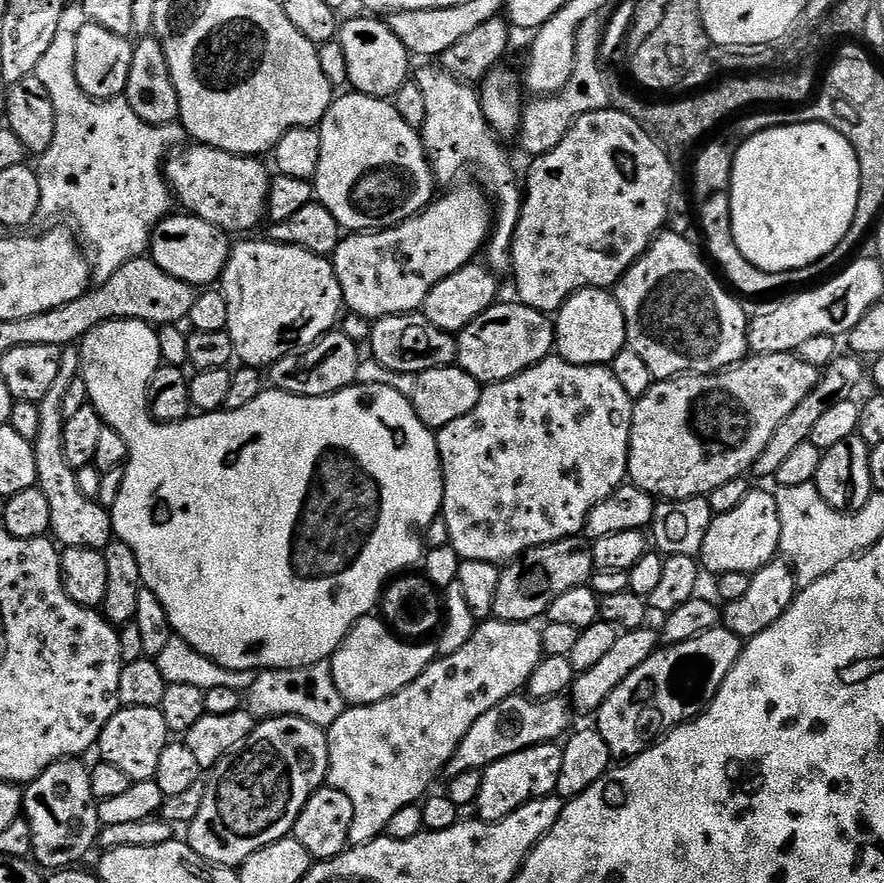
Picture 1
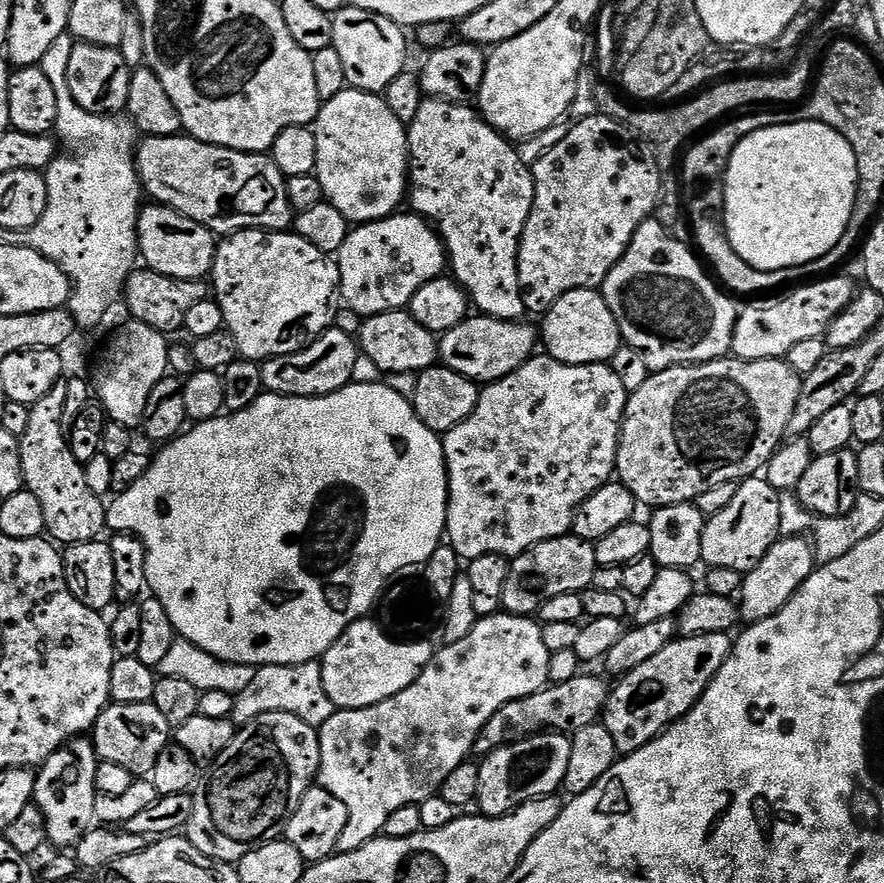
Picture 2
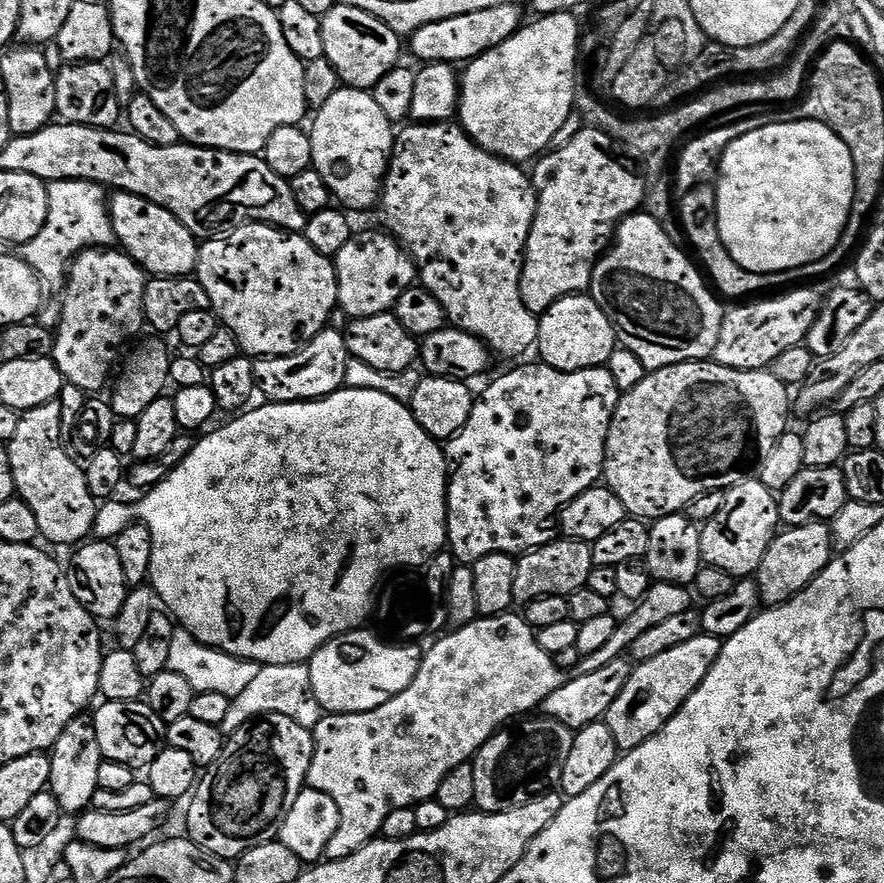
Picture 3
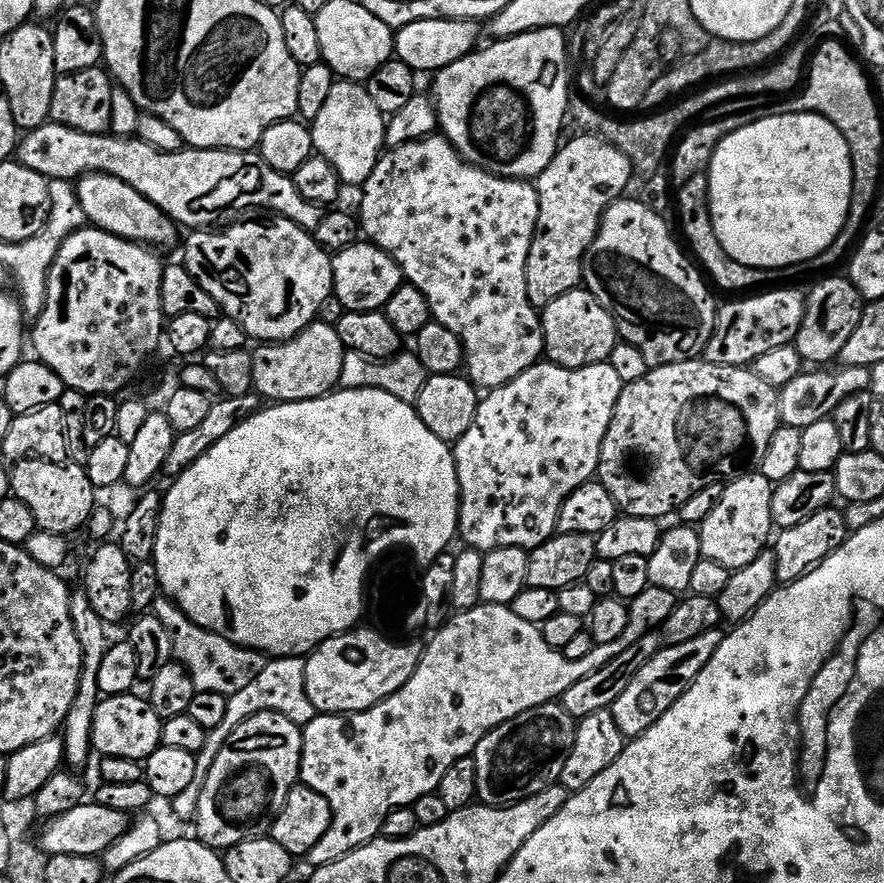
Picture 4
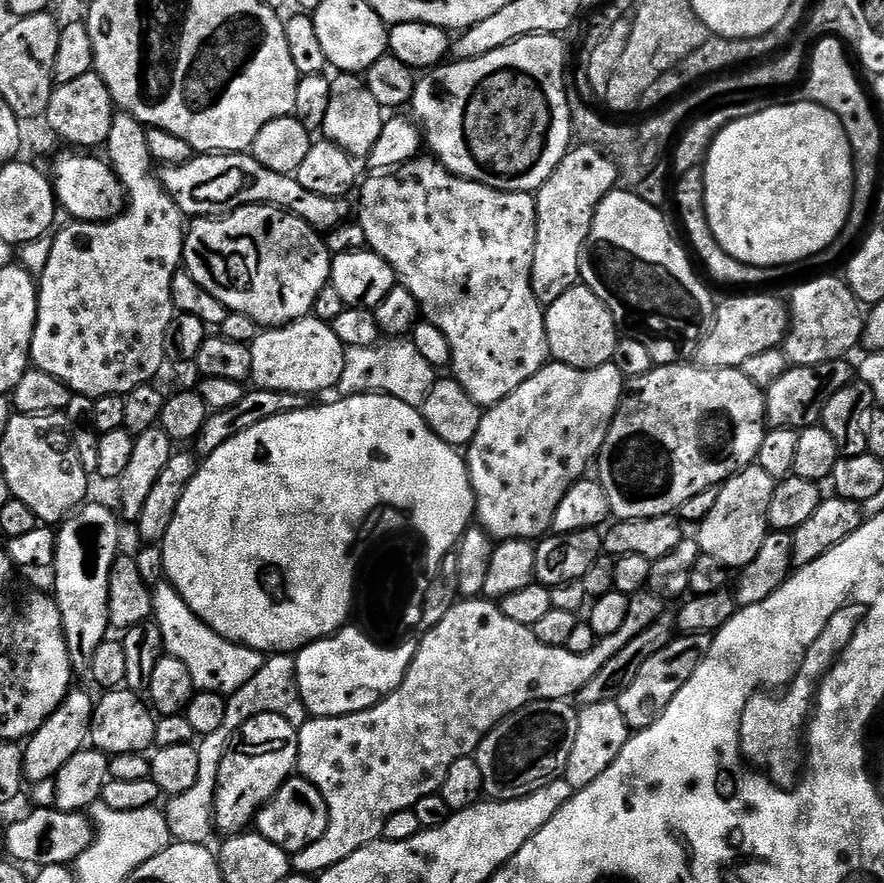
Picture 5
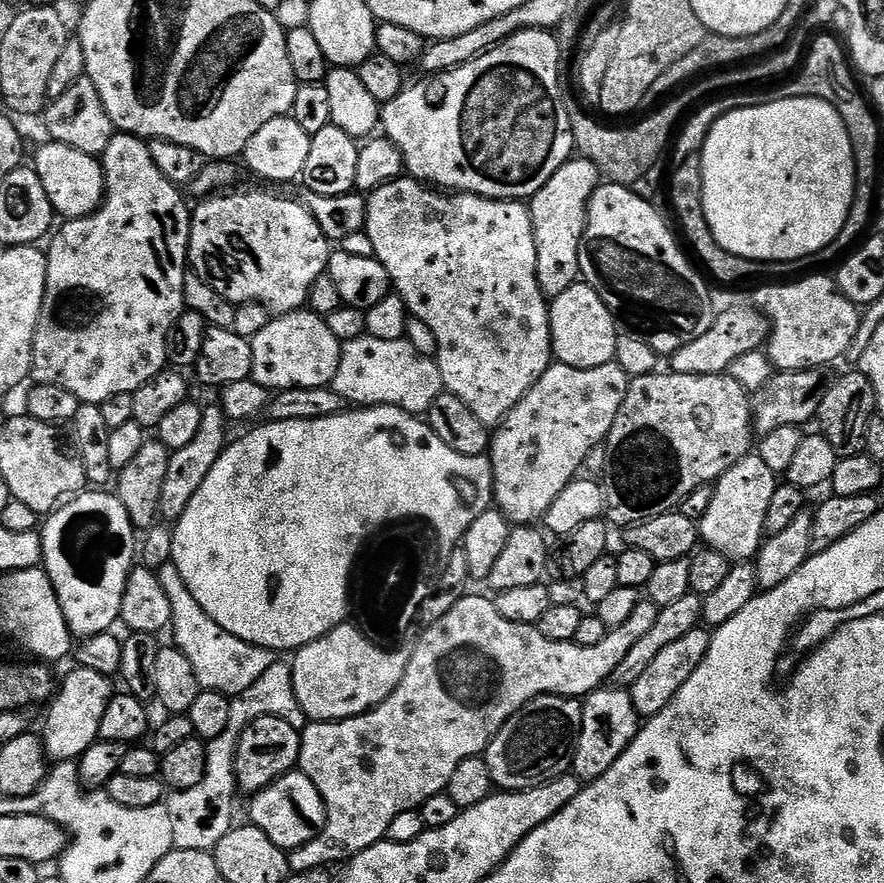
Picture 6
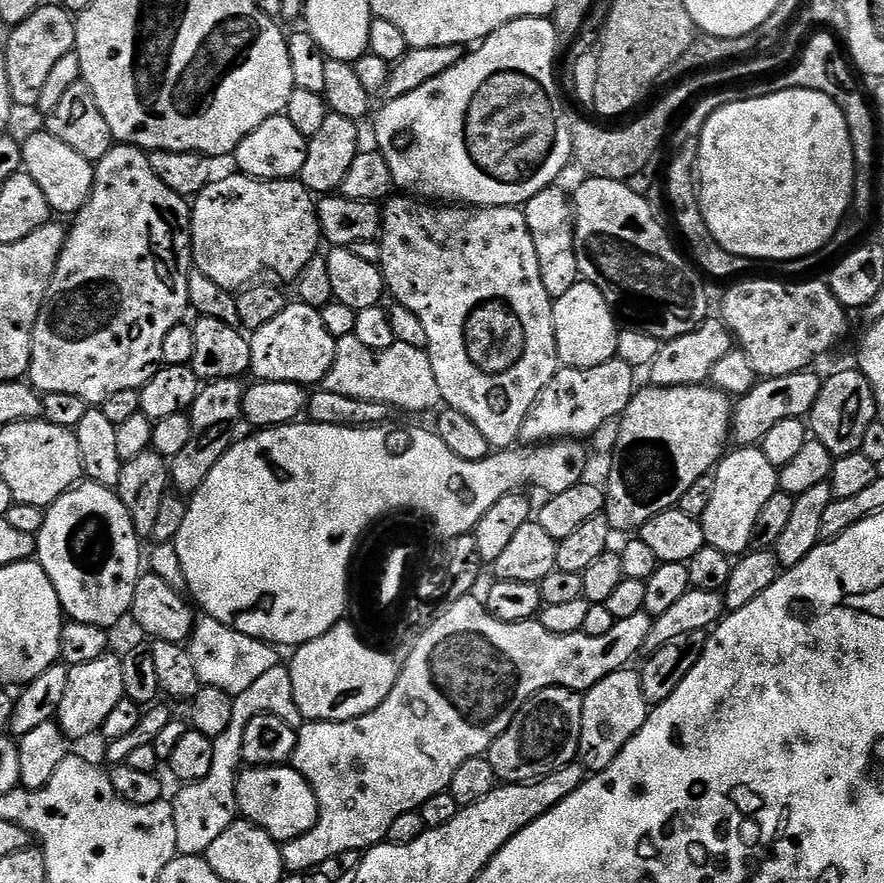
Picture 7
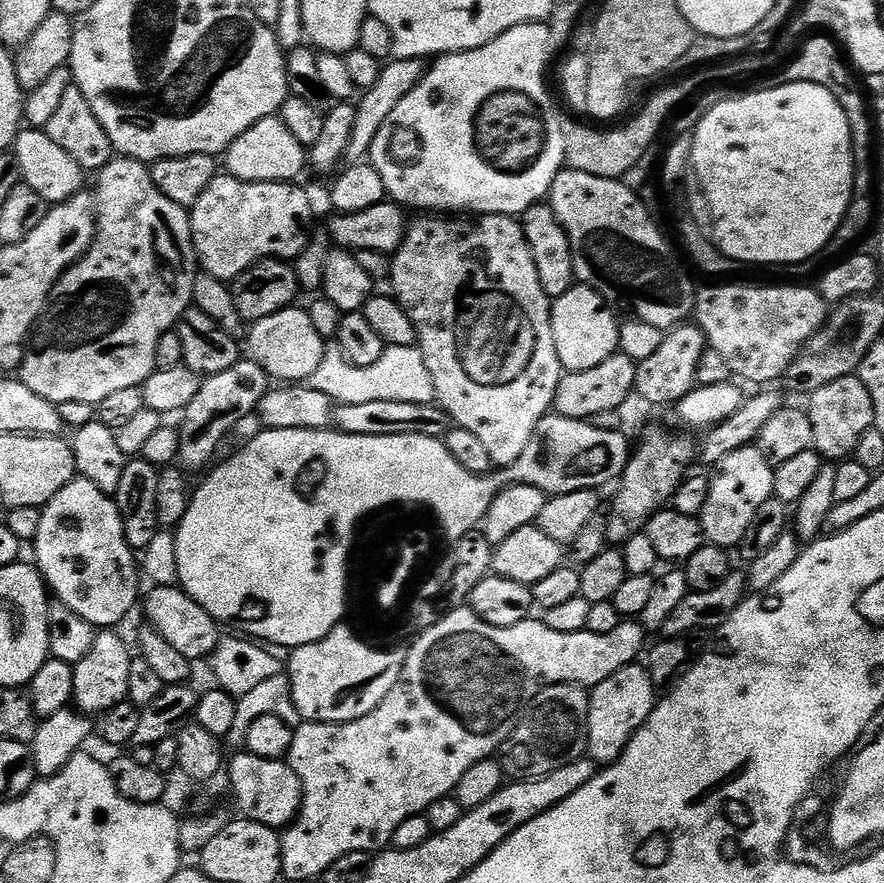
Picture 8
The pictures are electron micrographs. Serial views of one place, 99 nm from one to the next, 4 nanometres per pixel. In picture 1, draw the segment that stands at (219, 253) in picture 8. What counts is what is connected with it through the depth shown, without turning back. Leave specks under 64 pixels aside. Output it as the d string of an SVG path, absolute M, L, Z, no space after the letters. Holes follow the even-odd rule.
M252 238L241 239L244 241L229 251L218 288L230 310L227 332L234 342L235 359L249 368L267 370L297 345L308 348L333 331L345 307L344 295L329 257L276 244L271 238L248 239Z

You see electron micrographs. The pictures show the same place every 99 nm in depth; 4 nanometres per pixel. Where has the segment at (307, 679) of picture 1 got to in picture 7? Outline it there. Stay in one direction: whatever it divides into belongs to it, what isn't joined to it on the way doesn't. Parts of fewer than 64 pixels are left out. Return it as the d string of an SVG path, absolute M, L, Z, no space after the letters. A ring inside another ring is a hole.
M278 666L274 670L266 670L262 678L254 681L254 686L249 686L242 690L232 701L234 715L230 717L230 726L226 726L226 731L218 734L218 738L212 741L214 746L214 758L210 765L210 774L202 778L197 784L185 784L179 790L176 797L171 797L170 803L174 810L174 834L178 838L176 843L177 853L181 856L204 856L214 841L222 835L222 830L226 830L235 824L238 819L238 809L236 807L236 777L242 768L240 758L240 747L242 746L242 734L246 734L246 726L255 716L277 716L286 722L286 726L297 730L304 727L306 721L304 715L298 710L298 702L294 702L294 686L290 682L290 674L287 667Z

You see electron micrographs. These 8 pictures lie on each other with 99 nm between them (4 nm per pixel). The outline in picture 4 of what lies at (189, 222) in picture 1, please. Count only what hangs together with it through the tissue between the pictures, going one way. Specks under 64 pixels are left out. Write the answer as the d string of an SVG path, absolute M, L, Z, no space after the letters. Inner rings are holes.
M92 172L80 177L75 185L76 197L84 211L84 219L91 227L101 228L120 236L123 240L135 240L137 244L151 246L153 249L168 248L176 240L178 225L175 220L162 211L154 202L150 202L134 186L122 182L122 178L107 176L101 172Z

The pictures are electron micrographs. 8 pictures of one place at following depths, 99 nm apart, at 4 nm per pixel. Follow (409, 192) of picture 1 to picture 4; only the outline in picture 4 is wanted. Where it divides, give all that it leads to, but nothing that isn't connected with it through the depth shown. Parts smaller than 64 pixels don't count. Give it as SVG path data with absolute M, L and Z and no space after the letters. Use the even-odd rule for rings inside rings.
M338 82L334 90L330 90L330 98L326 98L322 111L316 120L311 121L310 127L313 149L334 166L341 185L362 186L366 178L374 174L374 166L378 166L386 148L386 117L382 110L378 110L378 106L374 106L374 98L370 98L363 83Z

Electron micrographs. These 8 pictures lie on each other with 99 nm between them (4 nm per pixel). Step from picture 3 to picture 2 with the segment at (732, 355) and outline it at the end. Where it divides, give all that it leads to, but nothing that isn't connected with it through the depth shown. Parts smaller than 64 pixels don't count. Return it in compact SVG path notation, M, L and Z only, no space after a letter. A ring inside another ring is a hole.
M832 274L827 278L820 278L817 284L812 282L805 283L804 287L797 292L789 292L783 298L776 298L771 304L771 299L760 298L755 302L748 302L745 308L739 309L736 325L734 326L734 338L732 339L731 355L738 360L779 360L787 357L788 352L794 346L798 346L798 342L807 342L809 338L821 338L828 331L830 322L834 322L834 318L842 310L846 310L846 306L852 301L854 295L854 287L841 274Z

